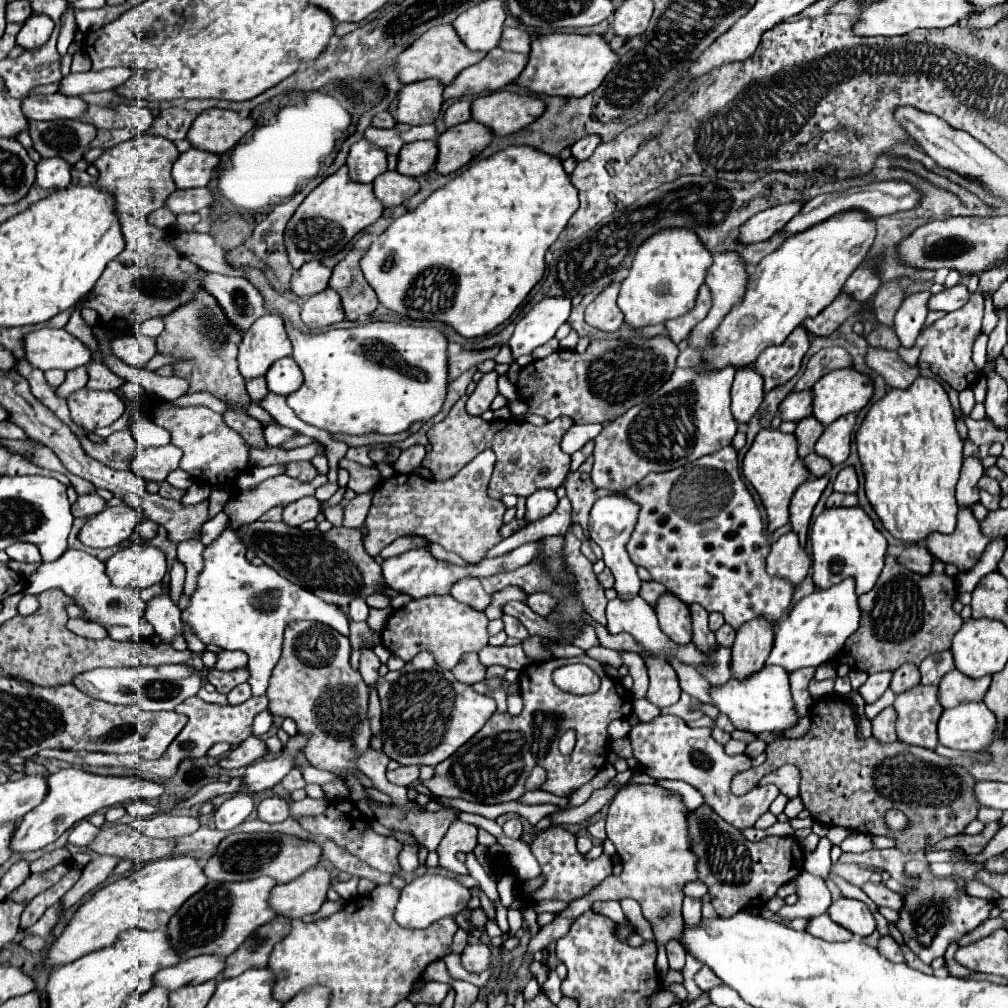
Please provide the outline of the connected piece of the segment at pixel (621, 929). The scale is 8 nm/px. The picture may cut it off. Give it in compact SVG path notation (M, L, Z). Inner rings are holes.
M626 917L624 923L616 923L616 929L618 929L616 937L620 937L620 941L626 941L632 933L636 933L636 927L634 927L634 923L628 917Z

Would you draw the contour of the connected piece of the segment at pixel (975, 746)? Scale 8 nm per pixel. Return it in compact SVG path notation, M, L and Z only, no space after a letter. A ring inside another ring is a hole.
M960 703L944 709L938 721L938 741L958 751L984 751L992 743L994 713L984 703Z

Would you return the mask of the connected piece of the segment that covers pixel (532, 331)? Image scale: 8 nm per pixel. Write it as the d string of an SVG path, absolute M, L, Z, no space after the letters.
M544 297L536 303L530 313L516 323L508 341L512 357L518 359L520 355L530 355L536 347L550 341L558 327L568 319L570 309L568 297Z

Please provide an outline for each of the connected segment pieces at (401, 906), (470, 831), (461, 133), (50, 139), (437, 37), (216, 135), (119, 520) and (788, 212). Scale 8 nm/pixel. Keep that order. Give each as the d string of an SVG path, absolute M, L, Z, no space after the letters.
M424 873L402 889L400 901L396 905L396 921L408 929L424 929L442 917L452 917L464 911L470 897L470 889L464 887L460 881L444 877L440 873Z
M454 821L452 827L448 829L448 833L444 835L444 839L440 841L440 847L436 849L440 867L444 867L456 875L468 875L466 865L456 859L456 853L458 851L472 851L478 845L476 831L478 829L474 825Z
M466 121L446 129L438 137L440 153L438 153L436 171L448 175L462 169L490 145L492 137L494 137L492 131L482 123L478 125L476 121Z
M30 121L30 137L34 149L42 157L60 157L76 165L90 141L96 137L96 127L82 121Z
M440 25L440 27L432 27L430 31L426 31L416 43L412 43L406 51L400 53L400 57L396 59L396 71L404 83L436 77L444 85L450 85L462 69L482 61L484 57L486 57L486 51L468 49L460 41L460 37L456 35L456 29L452 25Z
M206 109L192 123L188 141L196 149L222 155L232 149L252 127L254 121L250 117L240 117L236 111Z
M126 505L106 507L104 511L100 511L84 523L84 527L78 533L78 539L86 547L118 545L130 537L142 515L142 509L132 509Z
M786 203L786 205L776 205L776 207L770 207L766 211L760 211L758 215L750 217L740 227L736 241L742 245L766 241L774 233L778 233L800 209L802 209L802 203Z

